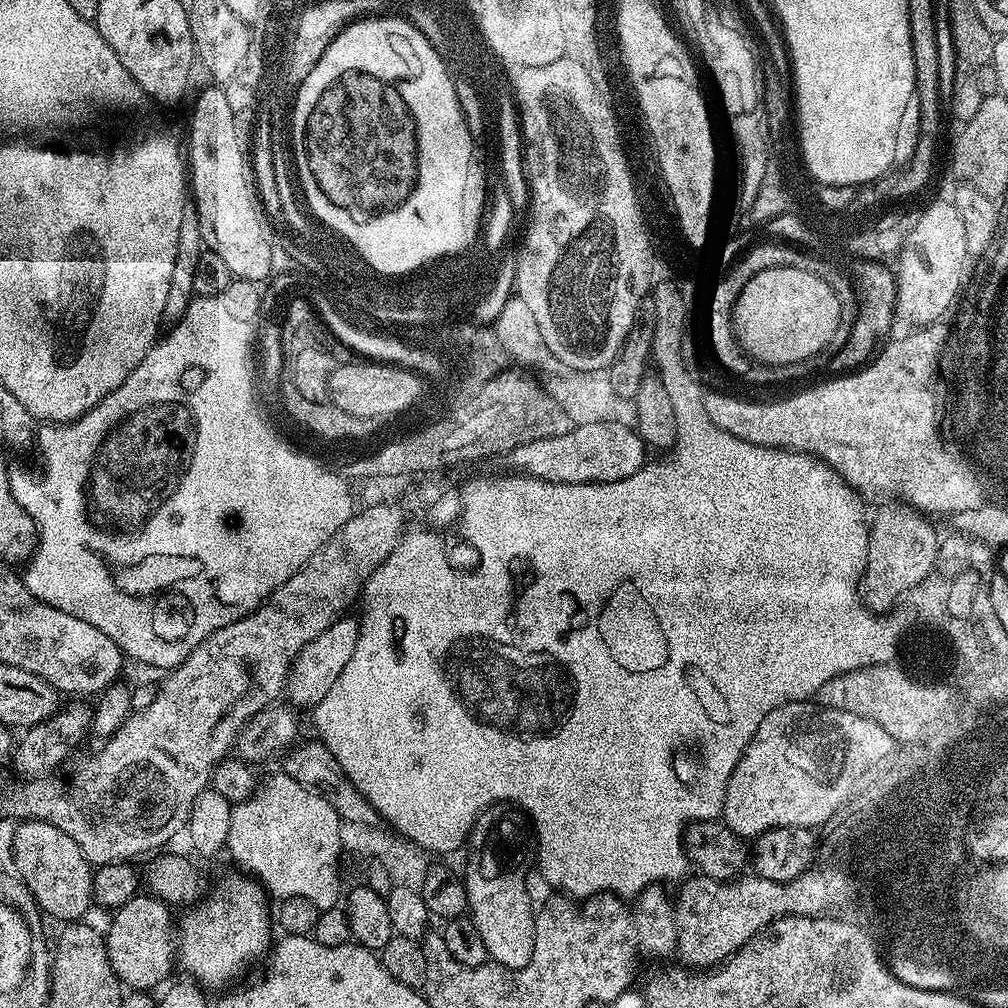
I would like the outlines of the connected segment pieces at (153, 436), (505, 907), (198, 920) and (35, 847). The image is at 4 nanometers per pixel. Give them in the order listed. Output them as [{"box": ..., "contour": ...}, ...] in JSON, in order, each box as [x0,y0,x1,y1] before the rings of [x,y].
[{"box":[8,296,346,670],"contour":[[[196,296],[189,302],[188,309],[182,314],[180,320],[173,323],[168,330],[168,333],[165,331],[163,335],[157,339],[152,349],[146,354],[146,358],[142,358],[142,362],[138,362],[138,366],[130,374],[130,378],[126,378],[126,382],[122,382],[122,386],[118,386],[118,390],[106,394],[106,398],[102,398],[102,402],[98,402],[86,414],[79,416],[77,420],[72,420],[69,424],[45,423],[43,427],[35,433],[34,448],[40,451],[40,473],[38,473],[37,476],[28,468],[13,467],[8,473],[8,477],[10,478],[10,490],[14,494],[14,498],[18,504],[26,510],[26,514],[32,516],[32,521],[36,524],[38,529],[38,539],[35,549],[26,564],[28,569],[22,572],[22,579],[26,587],[30,590],[30,594],[34,594],[34,598],[38,598],[42,602],[46,602],[66,614],[74,614],[74,618],[82,618],[86,622],[98,626],[98,630],[109,634],[124,632],[122,648],[129,657],[132,655],[140,664],[153,664],[154,667],[165,668],[165,670],[177,668],[205,638],[218,630],[222,630],[222,626],[230,626],[230,622],[238,622],[244,616],[248,616],[250,613],[256,611],[276,589],[281,588],[285,582],[302,567],[315,548],[321,544],[325,544],[325,542],[336,533],[336,524],[346,526],[346,521],[344,520],[344,492],[336,492],[336,476],[320,476],[320,472],[316,470],[315,465],[310,464],[310,462],[298,460],[293,451],[281,450],[279,446],[275,447],[272,436],[267,436],[264,432],[264,426],[256,421],[256,412],[248,396],[248,371],[244,368],[244,352],[248,347],[248,335],[242,330],[239,318],[233,318],[232,315],[227,312],[226,306],[217,299],[217,297]]]},{"box":[462,804,536,968],"contour":[[[493,804],[491,808],[484,809],[472,835],[468,837],[468,865],[462,868],[468,899],[467,915],[474,922],[474,926],[478,926],[482,942],[486,942],[489,957],[507,968],[525,968],[534,954],[536,918],[534,907],[532,908],[532,896],[528,893],[528,880],[524,877],[524,856],[520,853],[520,843],[524,840],[523,819],[525,817],[521,809],[516,806]]]},{"box":[178,874,274,990],"contour":[[[247,874],[236,875],[240,876],[226,877],[213,890],[212,897],[210,892],[207,898],[189,907],[185,911],[188,913],[178,920],[179,967],[184,967],[192,980],[208,990],[227,989],[235,976],[242,975],[251,964],[259,965],[274,940],[274,920],[268,917],[268,893],[259,880]]]},{"box":[13,819,94,922],"contour":[[[25,819],[17,825],[14,834],[13,858],[19,879],[32,891],[32,896],[45,917],[53,916],[59,922],[80,922],[87,917],[84,915],[87,914],[88,907],[93,907],[94,904],[94,868],[82,854],[78,842],[70,838],[70,834],[41,820]]]}]

